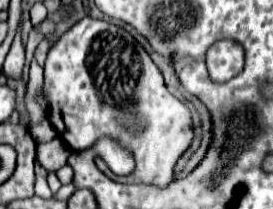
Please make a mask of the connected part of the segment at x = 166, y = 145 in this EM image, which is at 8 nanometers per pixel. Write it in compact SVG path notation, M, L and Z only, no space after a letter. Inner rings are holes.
M87 16L51 46L45 60L43 96L49 108L49 122L71 150L85 150L97 138L109 134L135 154L137 168L123 178L117 178L99 160L99 170L119 182L167 186L173 180L175 162L193 140L189 108L167 92L161 72L145 48L123 28L103 20ZM127 112L129 116L145 118L147 126L141 132L117 126L117 118Z

